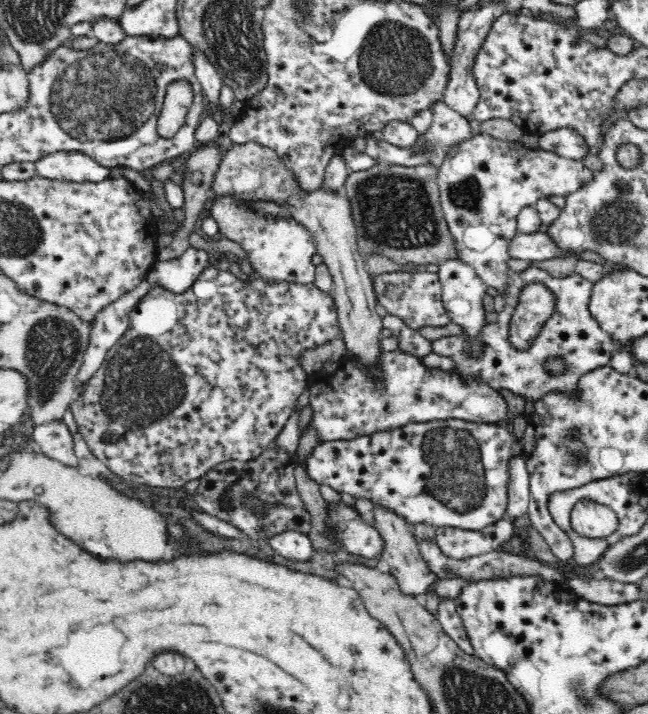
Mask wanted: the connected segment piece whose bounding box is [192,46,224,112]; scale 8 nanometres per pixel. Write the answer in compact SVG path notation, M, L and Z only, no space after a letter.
M196 46L192 50L192 60L194 60L194 74L200 80L200 86L204 90L204 98L212 106L212 112L216 112L216 108L220 106L220 90L224 86L224 80L218 76L218 70L214 68L214 64Z

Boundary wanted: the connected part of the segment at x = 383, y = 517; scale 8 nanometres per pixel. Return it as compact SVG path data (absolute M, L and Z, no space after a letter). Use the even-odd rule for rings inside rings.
M376 506L376 530L380 532L380 536L384 538L386 546L384 546L384 552L380 554L380 558L384 558L388 564L390 564L390 574L396 578L400 590L404 594L410 594L410 596L426 596L430 592L432 586L438 584L440 576L436 576L436 572L430 570L428 562L422 558L420 550L418 550L418 544L416 544L416 538L412 534L412 526L398 514L386 510L386 508L380 508Z

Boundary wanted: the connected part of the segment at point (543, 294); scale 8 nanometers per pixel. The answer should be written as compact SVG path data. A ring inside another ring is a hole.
M542 282L524 286L510 320L508 342L520 352L530 350L544 324L556 312L556 302L556 294Z

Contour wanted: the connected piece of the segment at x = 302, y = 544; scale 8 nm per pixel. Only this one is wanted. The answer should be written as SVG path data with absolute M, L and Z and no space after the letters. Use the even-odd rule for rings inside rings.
M284 532L272 540L268 540L274 552L290 562L312 562L316 550L306 534Z

